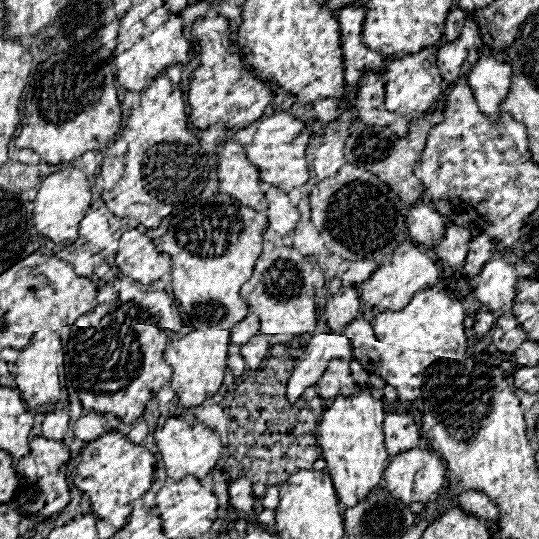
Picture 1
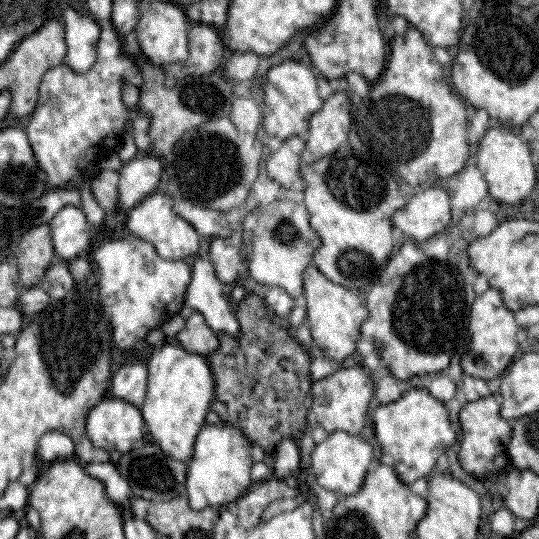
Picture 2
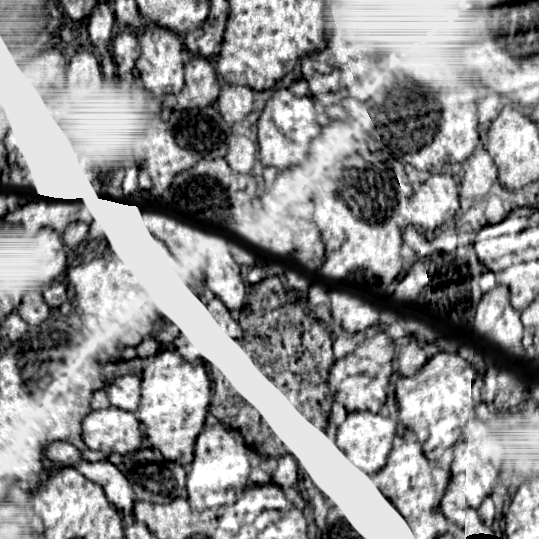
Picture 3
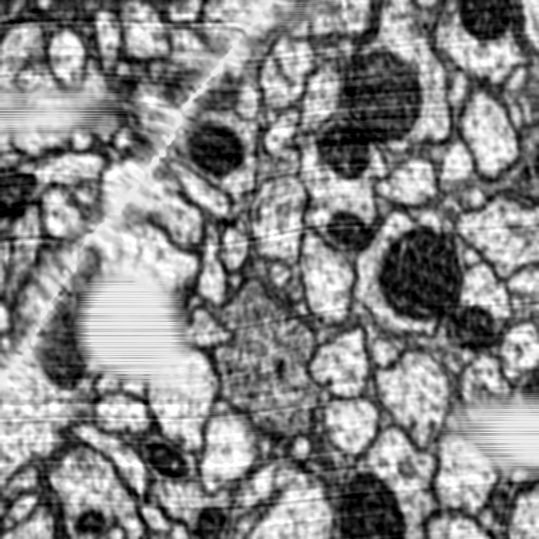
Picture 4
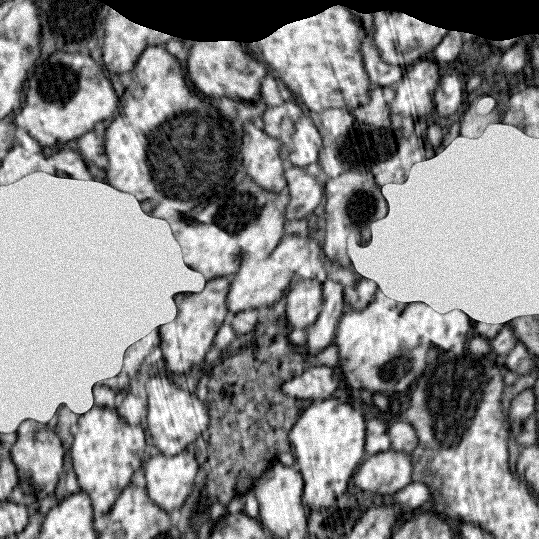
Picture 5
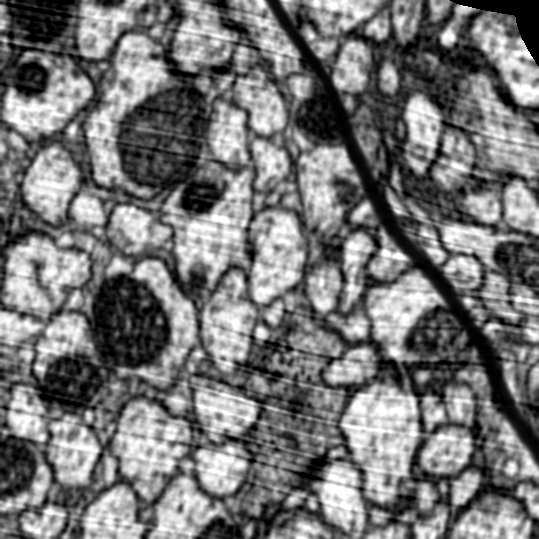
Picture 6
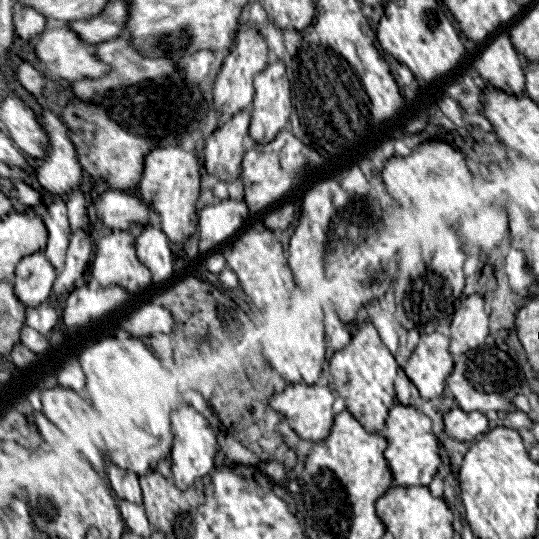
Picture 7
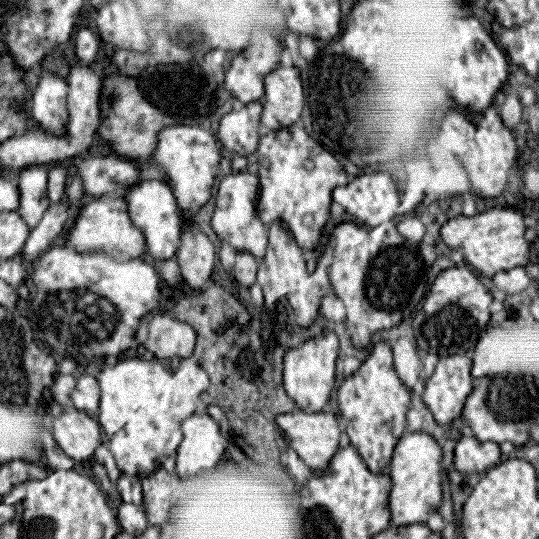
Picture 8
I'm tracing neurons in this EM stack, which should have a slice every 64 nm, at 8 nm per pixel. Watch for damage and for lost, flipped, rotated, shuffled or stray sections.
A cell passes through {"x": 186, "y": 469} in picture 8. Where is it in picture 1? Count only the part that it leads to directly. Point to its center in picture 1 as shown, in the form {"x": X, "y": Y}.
{"x": 307, "y": 520}

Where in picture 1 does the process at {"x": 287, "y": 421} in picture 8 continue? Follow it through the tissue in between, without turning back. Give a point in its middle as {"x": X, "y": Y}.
{"x": 186, "y": 510}

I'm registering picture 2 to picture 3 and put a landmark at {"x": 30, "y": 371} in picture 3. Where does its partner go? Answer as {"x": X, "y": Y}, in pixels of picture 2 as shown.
{"x": 49, "y": 348}

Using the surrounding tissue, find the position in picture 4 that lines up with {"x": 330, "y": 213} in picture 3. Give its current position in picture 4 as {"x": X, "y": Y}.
{"x": 315, "y": 170}

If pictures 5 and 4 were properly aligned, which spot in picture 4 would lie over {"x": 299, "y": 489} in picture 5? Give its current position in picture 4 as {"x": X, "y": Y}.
{"x": 208, "y": 439}

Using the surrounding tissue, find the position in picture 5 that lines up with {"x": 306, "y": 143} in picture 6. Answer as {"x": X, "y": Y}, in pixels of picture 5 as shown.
{"x": 339, "y": 173}

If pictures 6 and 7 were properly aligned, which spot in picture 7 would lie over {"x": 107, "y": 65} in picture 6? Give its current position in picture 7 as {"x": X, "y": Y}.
{"x": 365, "y": 14}

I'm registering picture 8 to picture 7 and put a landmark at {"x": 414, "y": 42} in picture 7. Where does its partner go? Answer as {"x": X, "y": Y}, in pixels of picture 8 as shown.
{"x": 458, "y": 68}

